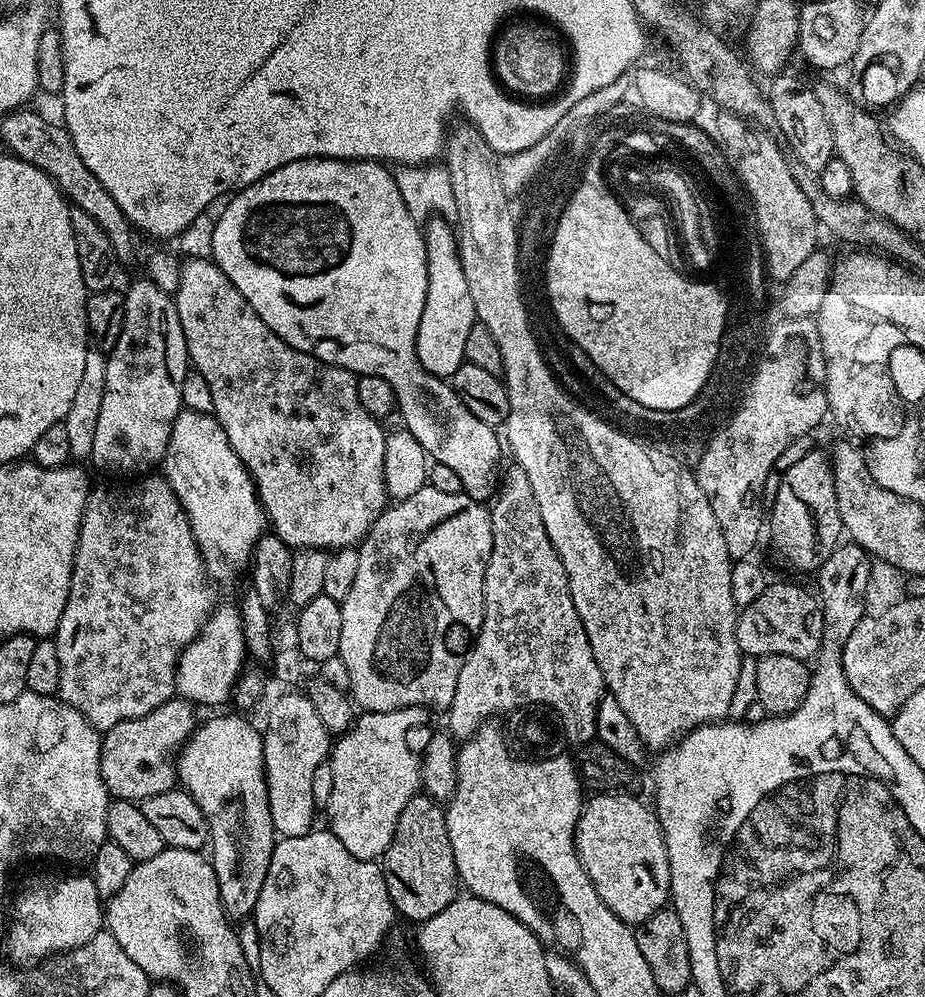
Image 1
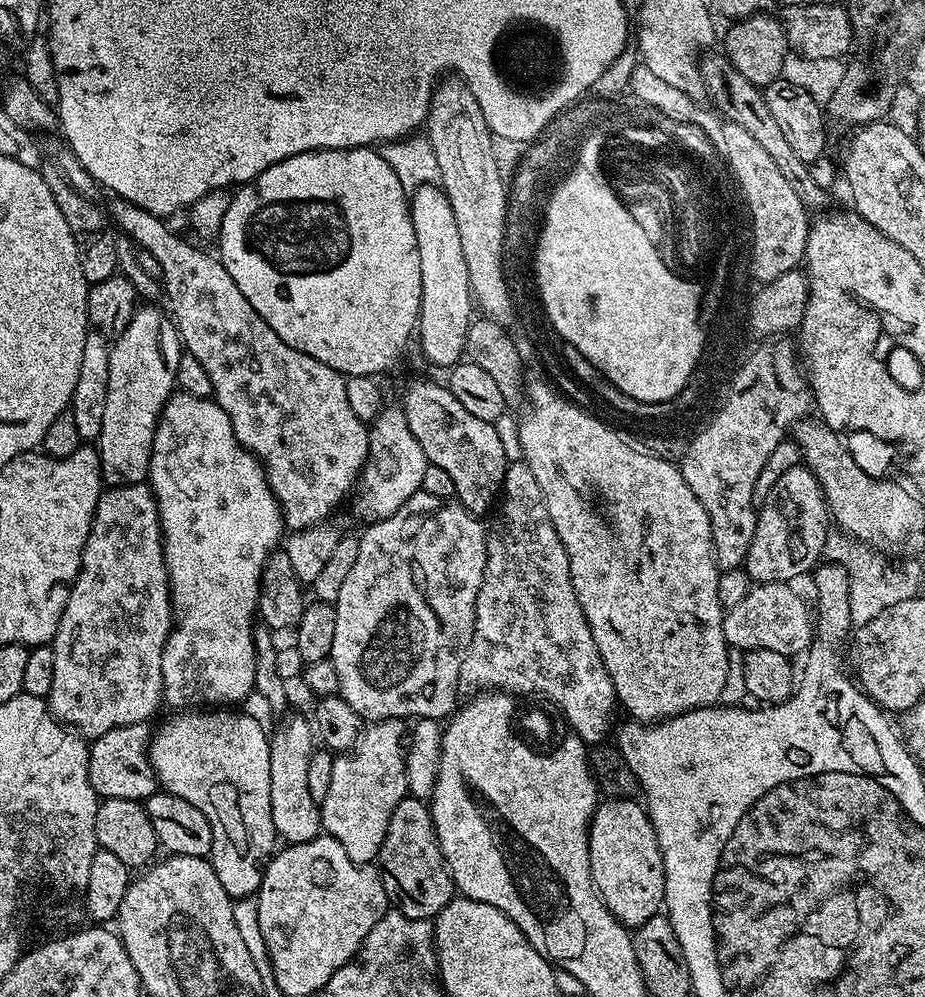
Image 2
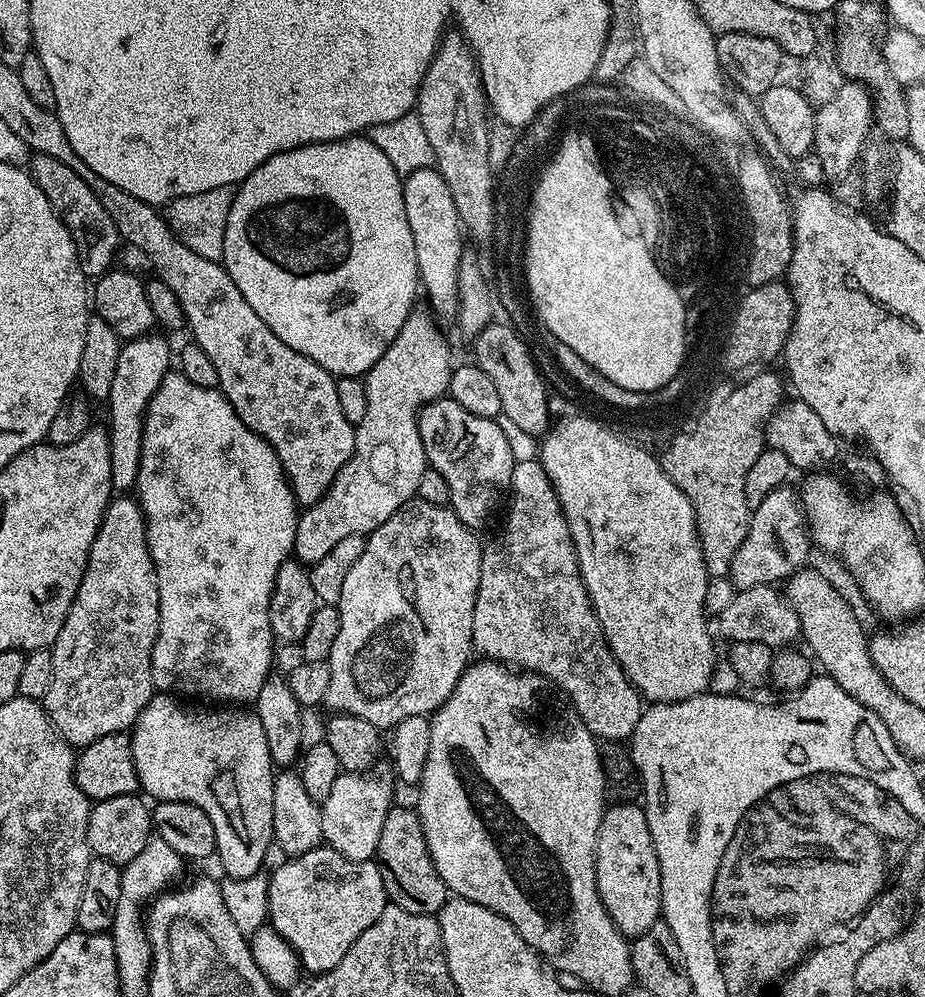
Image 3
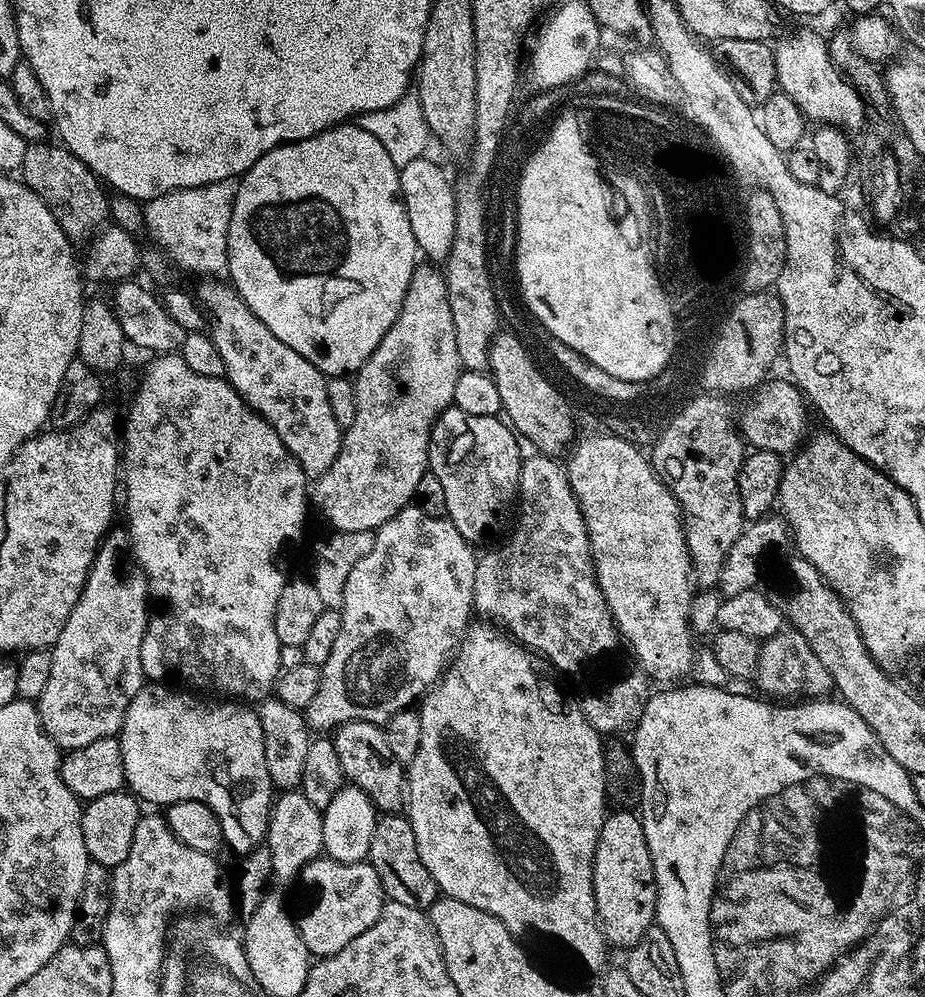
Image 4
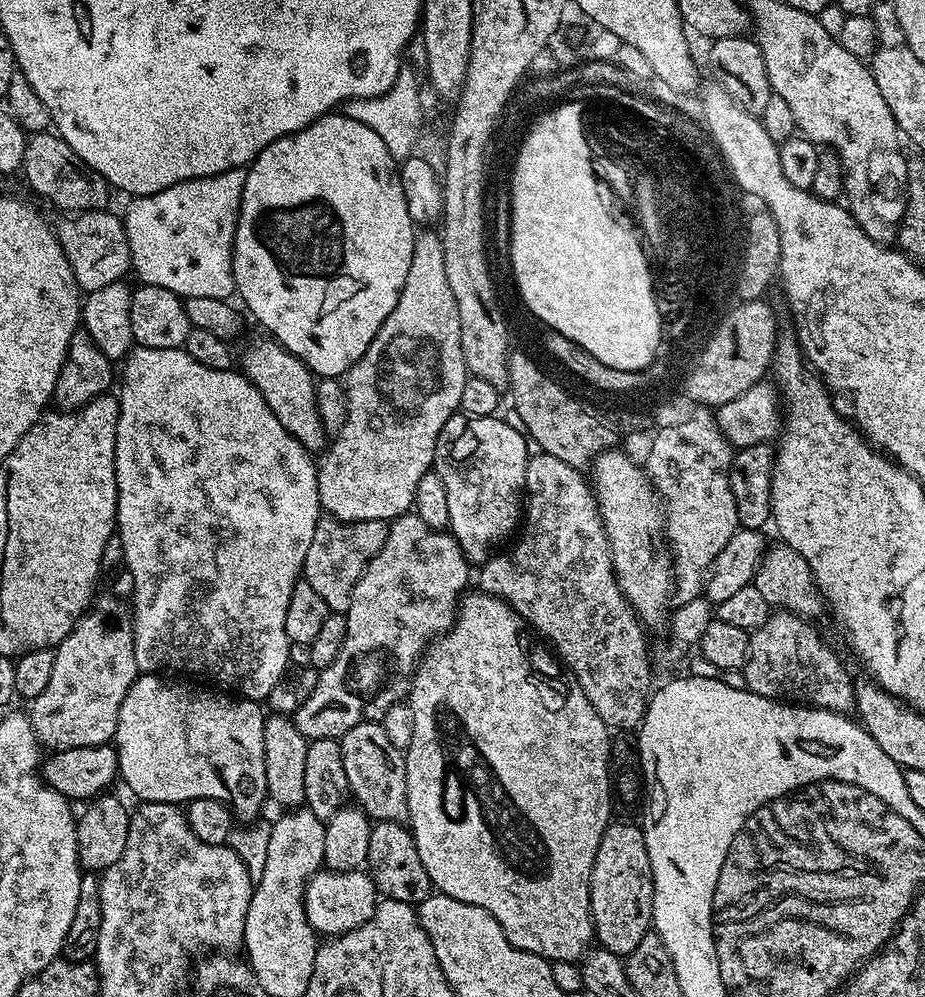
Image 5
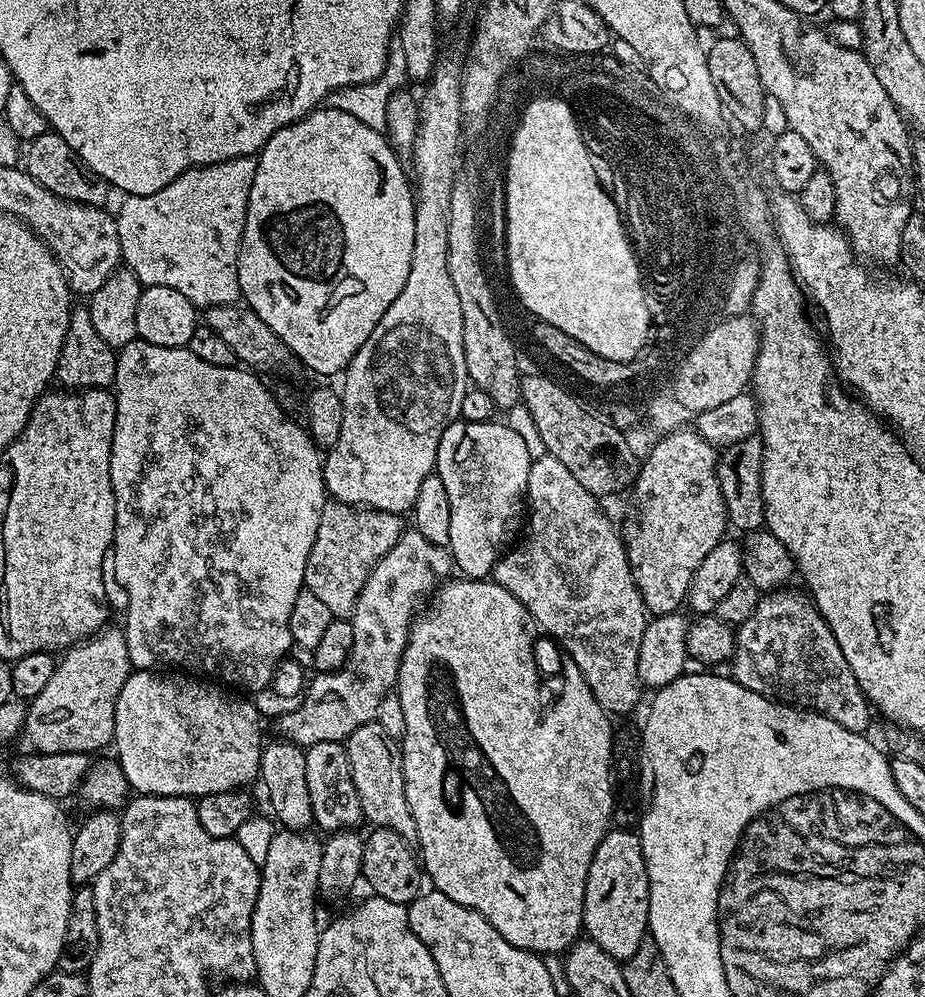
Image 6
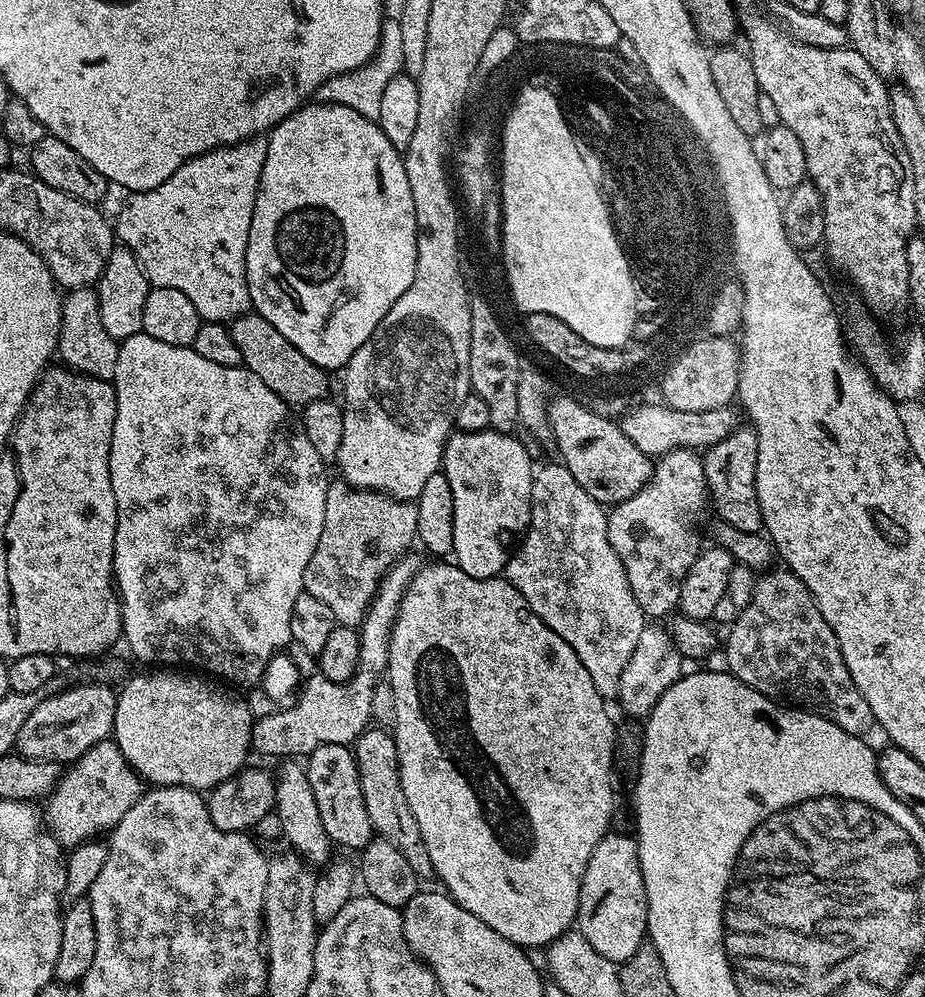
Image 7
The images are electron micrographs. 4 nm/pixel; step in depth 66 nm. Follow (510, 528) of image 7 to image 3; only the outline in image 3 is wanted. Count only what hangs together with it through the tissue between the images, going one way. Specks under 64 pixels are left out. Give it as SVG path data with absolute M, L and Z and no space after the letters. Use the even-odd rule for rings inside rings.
M451 398L431 400L420 410L420 437L429 465L450 486L448 504L467 528L480 530L492 511L505 499L512 486L512 471L517 457L512 456L508 436L493 418L482 418L462 410ZM504 496L504 497L503 497Z

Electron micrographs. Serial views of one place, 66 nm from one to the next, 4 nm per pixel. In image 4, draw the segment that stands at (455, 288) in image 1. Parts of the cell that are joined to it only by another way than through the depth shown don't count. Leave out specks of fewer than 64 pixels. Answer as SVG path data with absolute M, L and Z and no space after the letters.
M428 156L420 157L401 168L399 188L417 249L423 255L425 253L429 261L442 262L447 259L454 238L455 187L443 168L429 158Z

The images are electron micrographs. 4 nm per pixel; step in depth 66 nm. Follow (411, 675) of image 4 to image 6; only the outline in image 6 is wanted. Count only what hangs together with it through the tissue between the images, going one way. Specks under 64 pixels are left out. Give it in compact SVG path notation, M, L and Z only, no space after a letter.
M415 530L403 532L400 541L372 567L372 573L366 580L366 586L362 588L362 594L358 594L358 602L350 617L354 626L354 646L350 646L350 658L337 672L313 675L312 685L309 686L308 693L303 693L298 710L290 710L290 714L275 721L276 728L280 731L277 733L283 739L299 744L306 750L318 742L347 741L348 736L358 730L358 726L373 723L382 698L389 696L396 687L402 654L406 650L408 631L412 628L414 617L453 572L452 553L445 545L429 542Z

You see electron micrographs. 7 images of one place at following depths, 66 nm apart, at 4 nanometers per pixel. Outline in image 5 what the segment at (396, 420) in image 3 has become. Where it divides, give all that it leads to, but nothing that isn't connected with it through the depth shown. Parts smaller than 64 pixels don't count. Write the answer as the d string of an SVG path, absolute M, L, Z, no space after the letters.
M420 230L416 233L414 242L414 254L410 258L410 271L406 274L406 286L402 286L402 294L398 294L398 302L394 310L390 310L390 318L382 322L374 342L362 354L362 358L346 373L346 391L348 393L348 421L342 430L335 433L336 440L327 445L326 451L319 457L316 477L318 478L318 498L321 509L331 519L338 520L342 524L350 522L366 522L367 520L383 520L391 522L397 516L404 515L412 508L414 502L414 490L422 474L426 474L433 467L436 458L436 439L446 426L450 417L457 415L460 403L462 402L462 386L466 386L469 378L468 367L462 358L462 326L458 326L458 306L454 302L454 294L450 291L450 281L446 278L446 262L442 258L442 242L439 231Z

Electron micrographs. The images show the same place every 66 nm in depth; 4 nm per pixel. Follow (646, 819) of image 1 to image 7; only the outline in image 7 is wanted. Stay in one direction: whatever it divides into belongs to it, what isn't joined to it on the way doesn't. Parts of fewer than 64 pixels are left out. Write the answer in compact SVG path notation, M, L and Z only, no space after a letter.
M612 830L598 842L598 846L594 846L590 862L586 866L586 874L580 883L575 927L584 935L586 942L590 942L590 946L594 946L598 954L602 954L602 958L613 960L618 966L628 960L640 944L645 943L648 931L646 886L642 882L638 846L631 835L623 836L622 833Z

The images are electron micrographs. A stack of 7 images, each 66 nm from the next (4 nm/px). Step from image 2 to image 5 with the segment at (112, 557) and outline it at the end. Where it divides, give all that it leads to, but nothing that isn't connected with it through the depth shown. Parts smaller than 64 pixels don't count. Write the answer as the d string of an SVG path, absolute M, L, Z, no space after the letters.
M102 596L80 617L80 621L72 627L72 632L55 649L54 674L50 674L50 683L47 684L46 690L42 690L42 694L38 694L36 700L31 701L30 719L34 734L45 749L61 752L78 746L109 743L116 735L123 699L138 677L129 609L125 605L123 608L112 596Z

